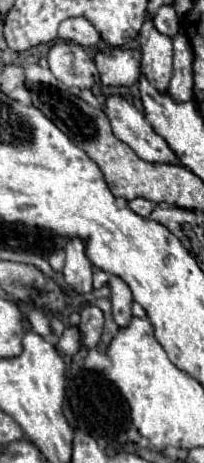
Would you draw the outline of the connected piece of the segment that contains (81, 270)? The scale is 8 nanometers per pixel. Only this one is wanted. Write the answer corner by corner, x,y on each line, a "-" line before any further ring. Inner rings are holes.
70,238
66,244
64,278
76,292
92,290
92,262
86,256
86,240

